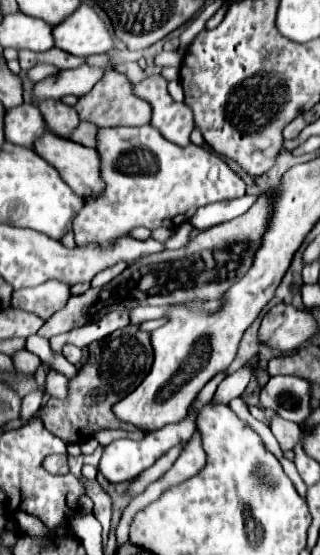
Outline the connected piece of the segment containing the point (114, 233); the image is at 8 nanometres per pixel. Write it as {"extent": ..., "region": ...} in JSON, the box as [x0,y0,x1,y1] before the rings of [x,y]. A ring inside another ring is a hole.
{"extent":[73,124,245,248],"region":[[[151,124],[137,128],[101,128],[97,134],[97,152],[101,154],[101,174],[107,182],[107,190],[101,198],[87,198],[81,216],[77,216],[77,222],[73,222],[77,246],[99,244],[101,248],[109,248],[117,238],[127,236],[137,226],[155,230],[169,222],[169,226],[173,228],[173,222],[187,222],[201,206],[219,200],[241,198],[245,194],[243,178],[237,172],[233,172],[219,154],[195,144],[181,148],[165,140],[161,132],[155,130]]]}

